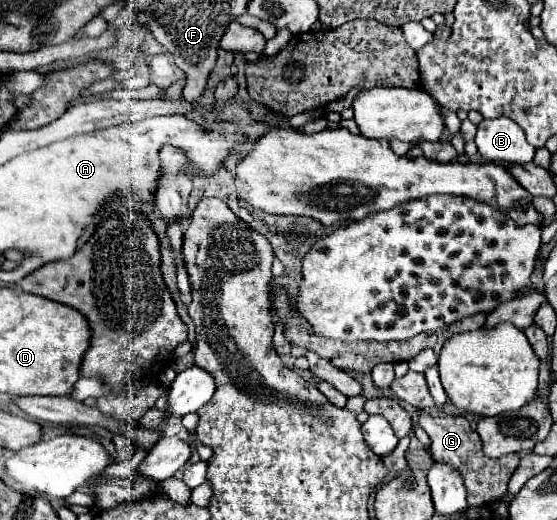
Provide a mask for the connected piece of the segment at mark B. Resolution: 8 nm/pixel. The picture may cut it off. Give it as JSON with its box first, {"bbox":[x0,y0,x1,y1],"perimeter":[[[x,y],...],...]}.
{"bbox":[475,116,535,164],"perimeter":[[[507,116],[481,120],[475,144],[485,160],[499,164],[527,164],[535,154],[521,126]]]}

